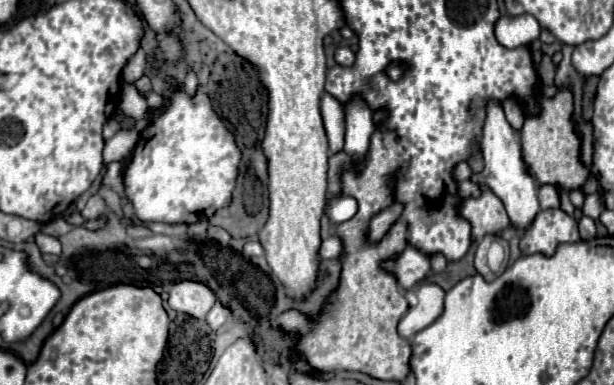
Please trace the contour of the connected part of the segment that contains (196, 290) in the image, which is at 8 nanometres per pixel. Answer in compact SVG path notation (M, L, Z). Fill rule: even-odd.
M183 280L183 282L177 282L171 286L167 304L175 312L203 320L207 316L207 312L213 308L215 300L217 300L215 292L209 290L205 284Z

